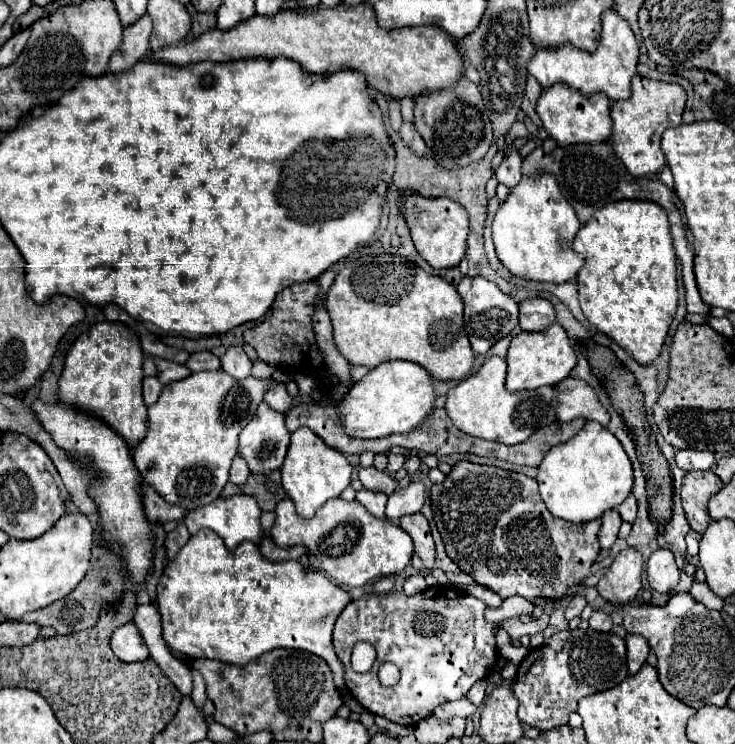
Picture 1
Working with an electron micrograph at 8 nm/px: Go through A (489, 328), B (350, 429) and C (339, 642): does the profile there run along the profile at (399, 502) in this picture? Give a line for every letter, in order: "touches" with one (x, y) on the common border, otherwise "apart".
A: apart
B: apart
C: apart

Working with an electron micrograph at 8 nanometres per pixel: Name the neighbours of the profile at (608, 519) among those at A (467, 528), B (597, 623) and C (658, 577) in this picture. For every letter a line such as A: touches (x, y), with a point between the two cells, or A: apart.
A: touches (597, 534)
B: apart
C: apart

